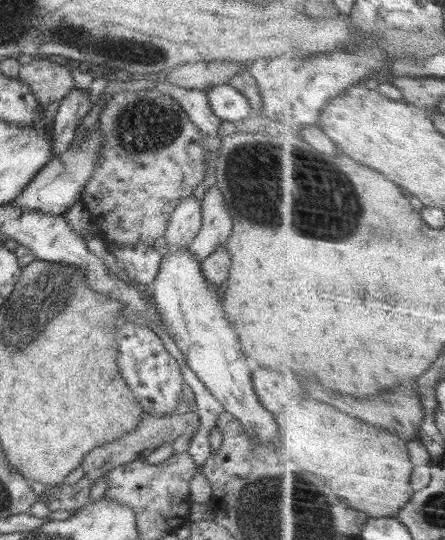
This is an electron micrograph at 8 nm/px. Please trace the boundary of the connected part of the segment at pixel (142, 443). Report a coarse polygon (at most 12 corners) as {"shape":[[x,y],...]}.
{"shape":[[196,412],[142,417],[133,433],[92,448],[81,467],[95,484],[170,441],[186,452]]}

